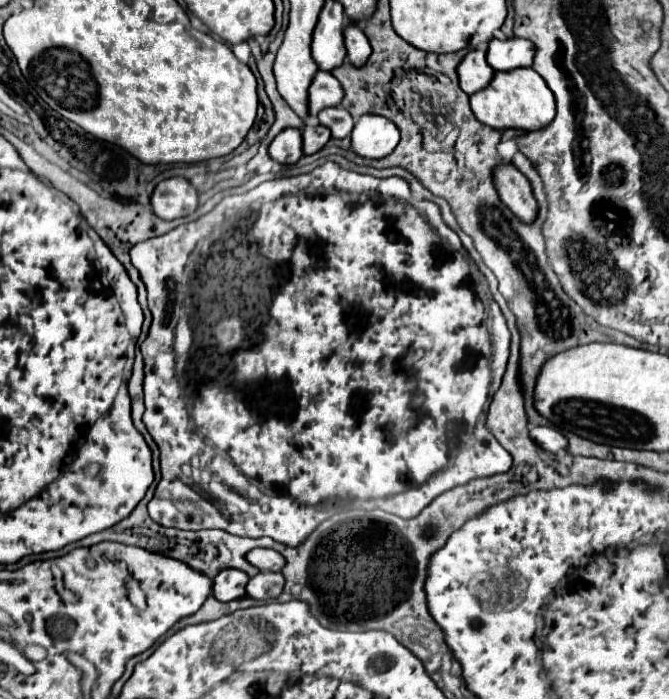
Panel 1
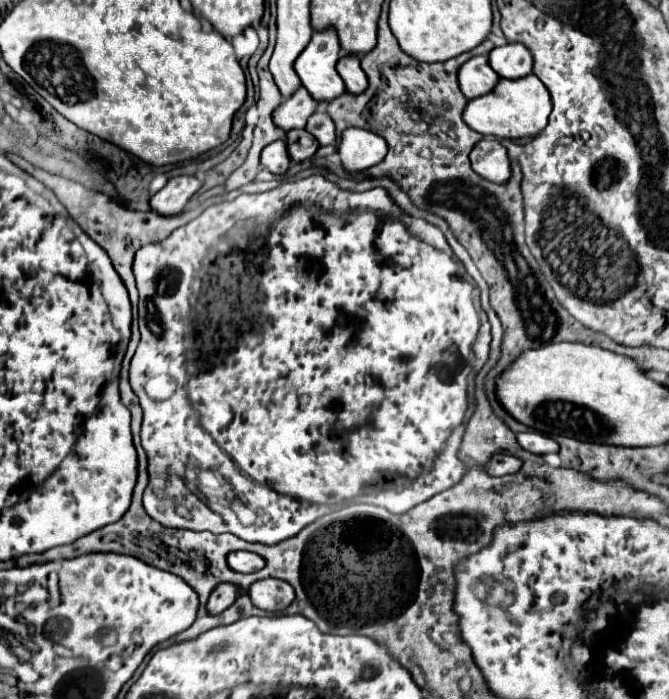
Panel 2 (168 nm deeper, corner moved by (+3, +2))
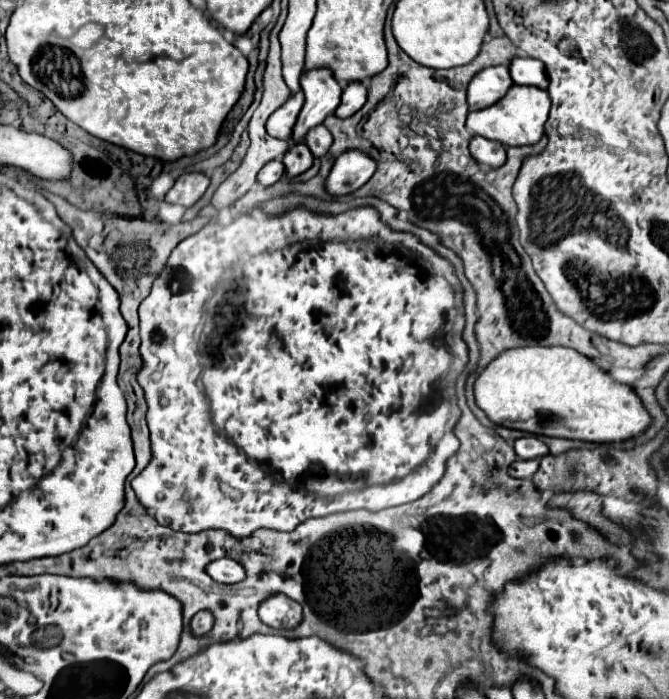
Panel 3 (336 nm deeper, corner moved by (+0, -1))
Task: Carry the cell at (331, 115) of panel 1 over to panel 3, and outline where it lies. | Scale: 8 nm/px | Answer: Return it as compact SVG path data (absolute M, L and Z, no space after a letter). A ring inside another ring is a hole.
M318 125L318 127L314 127L314 129L308 131L304 143L308 145L308 149L310 149L310 153L312 153L314 157L322 157L322 155L326 155L328 149L330 149L332 135L330 135L330 131L326 131L326 127Z

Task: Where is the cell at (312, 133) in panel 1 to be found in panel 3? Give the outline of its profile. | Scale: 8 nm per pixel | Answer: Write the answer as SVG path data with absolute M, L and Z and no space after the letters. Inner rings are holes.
M304 143L292 145L282 159L284 169L286 169L286 177L296 177L296 175L308 171L312 165L312 159L314 157L310 157L310 149Z

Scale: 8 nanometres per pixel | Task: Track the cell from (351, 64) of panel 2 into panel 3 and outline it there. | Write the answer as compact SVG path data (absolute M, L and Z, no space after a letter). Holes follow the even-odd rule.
M350 83L350 87L346 87L342 91L342 101L336 107L334 115L340 119L354 115L366 103L366 95L368 95L368 91L366 91L364 83Z

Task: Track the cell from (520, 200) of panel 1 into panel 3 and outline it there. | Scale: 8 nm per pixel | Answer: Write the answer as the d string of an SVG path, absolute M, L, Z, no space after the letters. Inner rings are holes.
M474 135L470 139L470 153L480 165L488 165L492 169L496 169L498 165L504 165L504 161L506 161L504 145L498 141L480 137L480 135Z

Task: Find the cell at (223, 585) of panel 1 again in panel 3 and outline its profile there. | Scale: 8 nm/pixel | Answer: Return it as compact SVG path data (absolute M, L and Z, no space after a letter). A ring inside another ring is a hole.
M200 611L198 615L192 617L192 621L190 621L190 631L192 631L192 635L202 637L202 635L206 635L206 633L212 629L212 625L214 625L214 619L212 619L210 611Z

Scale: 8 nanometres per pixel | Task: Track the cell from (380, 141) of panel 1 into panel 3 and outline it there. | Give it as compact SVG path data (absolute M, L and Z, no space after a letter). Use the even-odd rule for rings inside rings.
M360 151L342 153L326 177L326 191L334 197L342 197L360 189L376 171L376 163Z

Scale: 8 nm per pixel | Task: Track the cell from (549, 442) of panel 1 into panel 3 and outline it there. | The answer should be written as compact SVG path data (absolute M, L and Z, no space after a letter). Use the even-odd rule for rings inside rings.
M534 434L520 437L514 441L514 451L520 459L538 459L548 455L548 447Z

